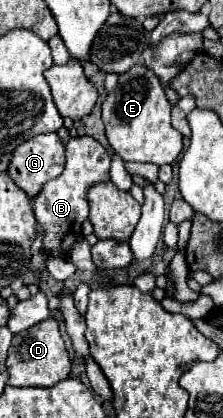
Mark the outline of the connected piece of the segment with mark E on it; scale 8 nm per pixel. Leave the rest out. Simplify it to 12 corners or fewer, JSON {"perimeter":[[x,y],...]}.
{"perimeter":[[137,63],[103,101],[123,161],[173,163],[183,135],[153,71]]}

